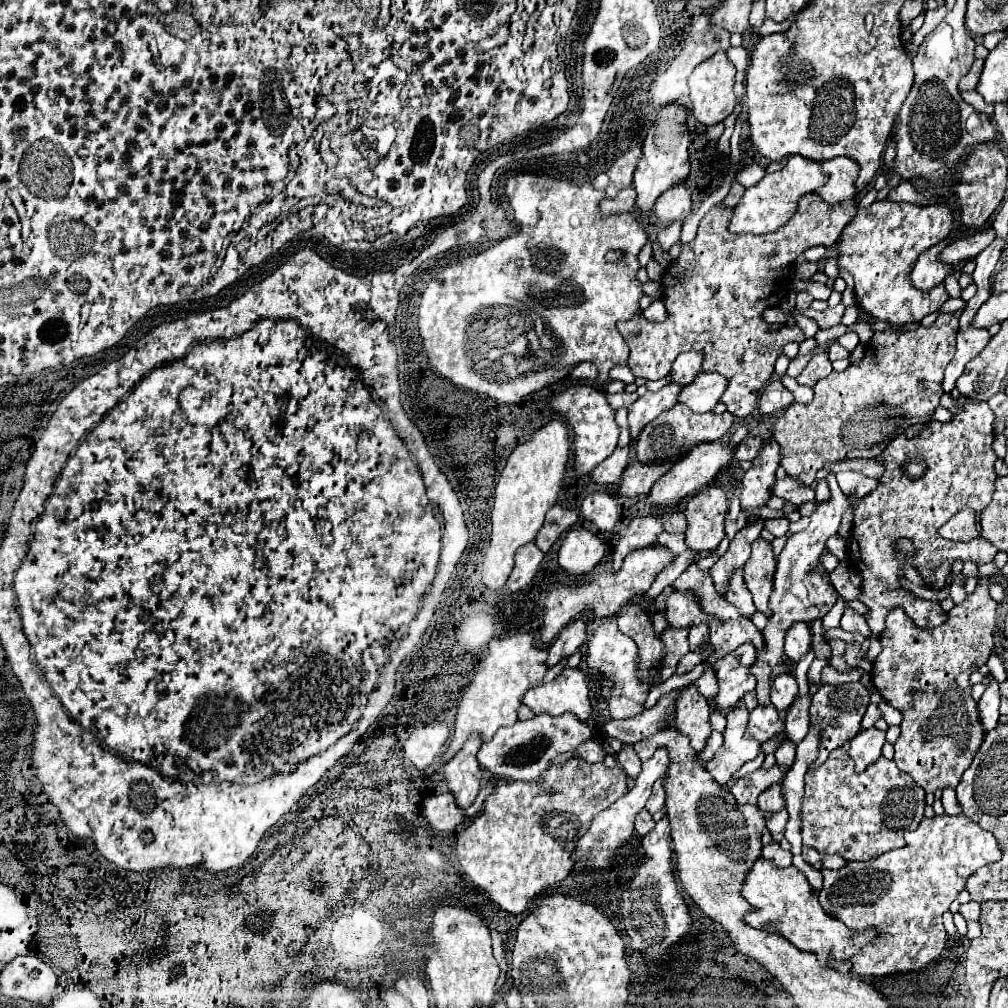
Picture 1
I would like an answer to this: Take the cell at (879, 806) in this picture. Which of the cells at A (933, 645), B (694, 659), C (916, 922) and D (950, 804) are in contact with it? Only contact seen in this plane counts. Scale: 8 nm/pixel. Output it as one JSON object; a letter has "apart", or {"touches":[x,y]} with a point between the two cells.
{"A":{"touches":[909,775]},"B":"apart","C":{"touches":[892,849]},"D":"apart"}

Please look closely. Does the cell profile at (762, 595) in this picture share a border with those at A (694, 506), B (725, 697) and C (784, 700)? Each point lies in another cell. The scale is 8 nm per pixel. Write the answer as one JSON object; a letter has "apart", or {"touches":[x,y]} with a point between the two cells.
{"A":"apart","B":"apart","C":"apart"}

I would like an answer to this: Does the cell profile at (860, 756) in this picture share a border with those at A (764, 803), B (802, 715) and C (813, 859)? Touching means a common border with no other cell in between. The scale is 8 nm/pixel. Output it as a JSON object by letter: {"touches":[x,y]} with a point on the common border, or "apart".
{"A":"apart","B":"apart","C":"apart"}

